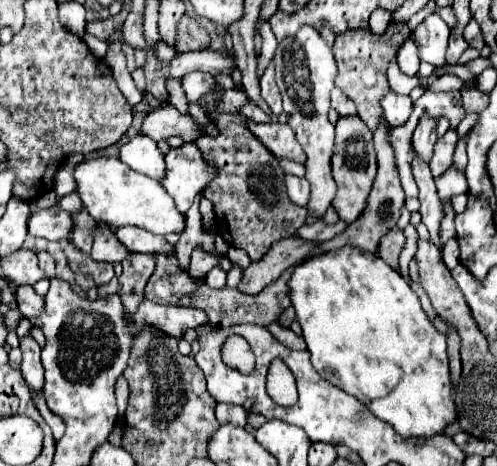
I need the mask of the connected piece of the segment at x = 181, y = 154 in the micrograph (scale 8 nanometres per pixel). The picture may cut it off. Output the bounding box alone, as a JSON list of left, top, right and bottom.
[162,142,216,214]

